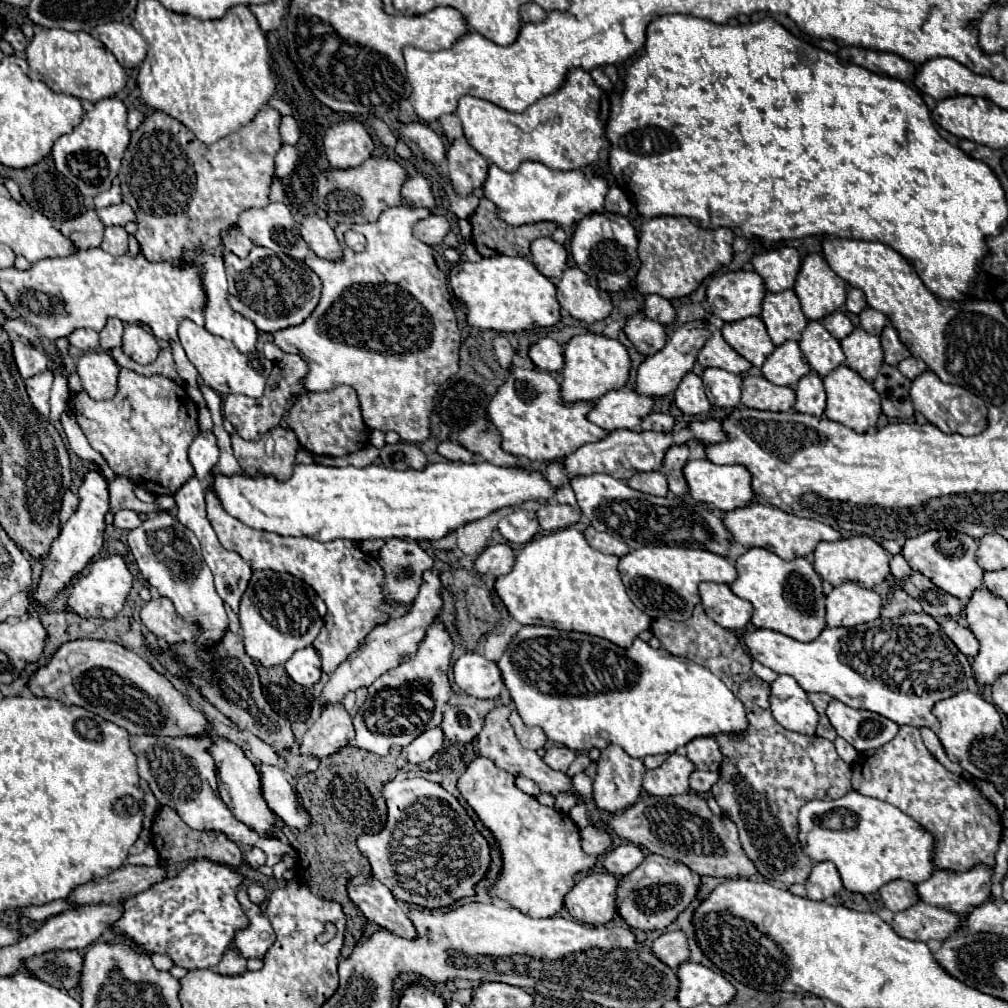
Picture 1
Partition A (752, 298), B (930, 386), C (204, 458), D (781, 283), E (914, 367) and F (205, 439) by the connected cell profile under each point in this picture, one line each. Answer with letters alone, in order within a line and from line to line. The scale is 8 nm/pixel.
A
B
C F
D
E

